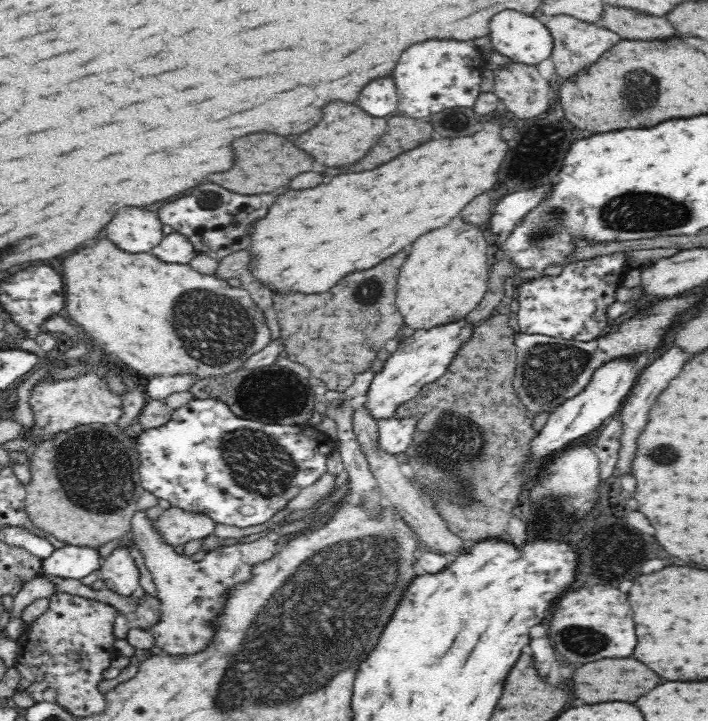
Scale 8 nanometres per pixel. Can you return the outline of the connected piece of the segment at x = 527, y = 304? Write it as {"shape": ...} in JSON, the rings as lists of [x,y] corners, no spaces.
{"shape":[[[612,251],[566,262],[558,276],[525,280],[516,295],[520,303],[517,312],[520,332],[578,342],[600,338],[611,319],[608,308],[616,303],[616,292],[630,270],[628,251]]]}

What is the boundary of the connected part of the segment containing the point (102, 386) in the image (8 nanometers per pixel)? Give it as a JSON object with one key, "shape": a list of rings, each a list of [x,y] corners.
{"shape":[[[86,372],[76,378],[68,378],[68,380],[54,380],[52,374],[47,373],[38,384],[34,384],[32,392],[30,392],[30,408],[34,412],[34,424],[30,430],[22,432],[18,436],[18,440],[26,440],[28,444],[34,444],[24,451],[26,460],[24,462],[12,462],[9,468],[18,477],[23,486],[32,482],[32,470],[30,470],[33,453],[36,452],[36,446],[40,442],[52,440],[56,434],[66,433],[80,426],[98,423],[100,425],[110,425],[117,423],[123,415],[127,414],[124,410],[124,394],[125,392],[112,392],[112,388],[108,387],[106,379],[98,376],[96,372]]]}

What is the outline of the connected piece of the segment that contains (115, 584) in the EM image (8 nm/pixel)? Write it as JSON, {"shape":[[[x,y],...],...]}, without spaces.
{"shape":[[[117,547],[107,558],[102,559],[99,570],[102,573],[107,589],[113,590],[118,596],[123,596],[123,598],[132,598],[136,594],[135,591],[141,588],[139,579],[142,575],[139,572],[139,568],[135,565],[135,558],[135,554],[129,548]]]}

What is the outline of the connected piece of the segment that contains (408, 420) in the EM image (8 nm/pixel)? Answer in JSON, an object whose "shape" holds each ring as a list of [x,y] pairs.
{"shape":[[[406,415],[401,419],[396,418],[378,422],[380,447],[388,453],[394,453],[402,457],[414,440],[418,424],[418,415]]]}

